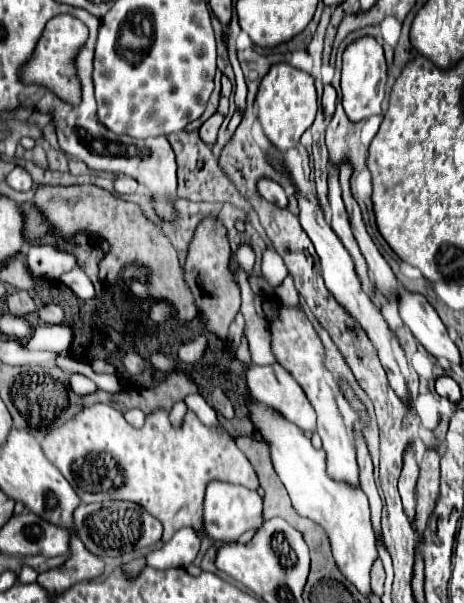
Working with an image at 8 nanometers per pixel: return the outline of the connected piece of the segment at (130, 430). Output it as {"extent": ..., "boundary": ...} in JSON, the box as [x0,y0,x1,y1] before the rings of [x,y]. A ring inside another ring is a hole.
{"extent":[42,403,258,543],"boundary":[[[94,403],[62,427],[52,429],[42,439],[42,449],[82,503],[114,499],[138,503],[162,523],[164,543],[182,527],[192,527],[204,537],[202,501],[210,481],[258,489],[258,477],[246,455],[234,445],[234,437],[222,427],[204,425],[190,409],[180,427],[170,423],[166,409],[156,409],[156,413],[146,415],[142,429],[134,429],[112,405]]]}

